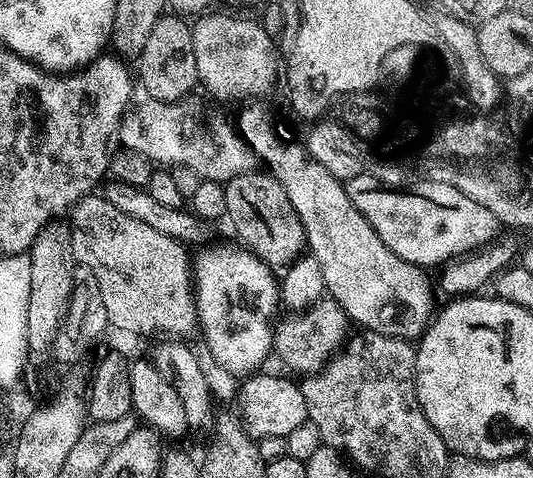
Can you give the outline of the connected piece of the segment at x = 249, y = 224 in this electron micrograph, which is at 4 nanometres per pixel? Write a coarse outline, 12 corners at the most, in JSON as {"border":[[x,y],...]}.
{"border":[[266,171],[225,186],[226,219],[274,269],[303,254],[306,232]]}

